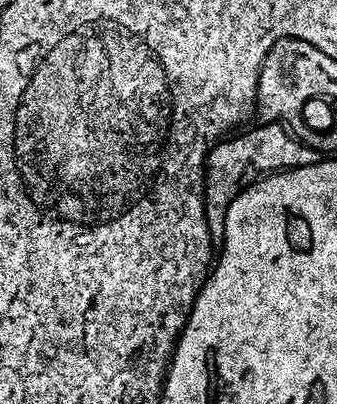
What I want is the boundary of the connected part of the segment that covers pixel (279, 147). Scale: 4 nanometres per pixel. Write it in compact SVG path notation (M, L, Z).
M265 121L262 127L253 127L234 139L222 138L212 144L205 157L205 216L209 222L209 232L215 241L224 240L225 218L227 209L231 209L231 201L241 194L251 183L266 173L276 173L291 167L306 167L318 162L319 153L302 143L288 126L277 121Z

